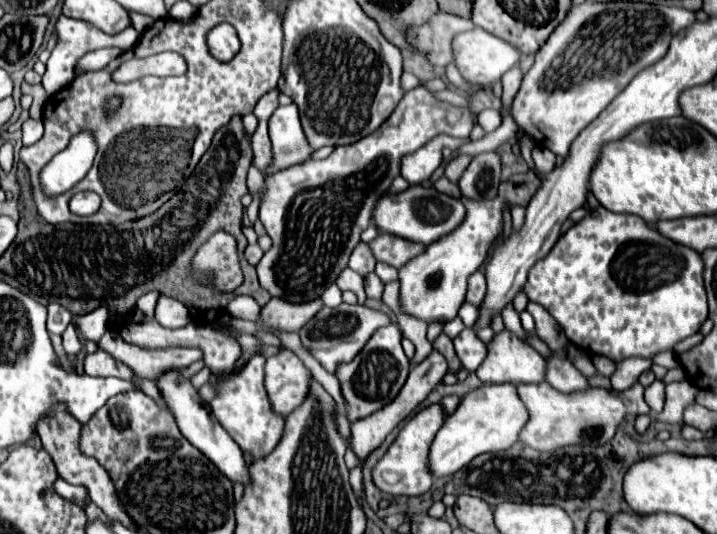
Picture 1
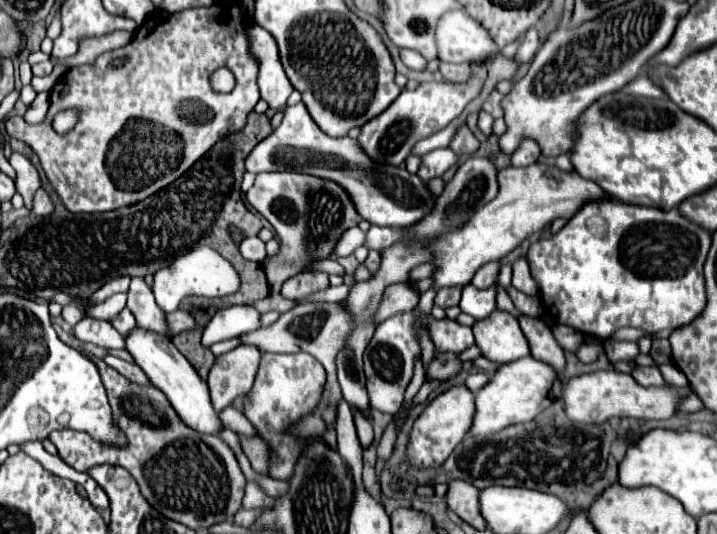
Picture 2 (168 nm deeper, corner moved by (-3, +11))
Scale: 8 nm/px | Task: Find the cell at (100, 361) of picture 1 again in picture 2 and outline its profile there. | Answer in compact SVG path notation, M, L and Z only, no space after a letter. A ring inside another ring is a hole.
M108 355L106 359L102 359L106 365L110 365L110 367L114 367L120 375L124 375L126 379L130 379L132 383L144 383L144 385L148 385L150 381L148 381L148 377L142 373L142 369L138 367L138 365L132 365L132 363L126 363L126 361L122 361L122 359L118 359L118 357L112 357L112 355Z

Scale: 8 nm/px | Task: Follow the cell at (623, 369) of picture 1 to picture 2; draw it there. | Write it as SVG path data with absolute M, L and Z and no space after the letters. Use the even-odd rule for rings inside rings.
M604 341L604 349L612 365L618 361L634 361L640 355L636 341Z

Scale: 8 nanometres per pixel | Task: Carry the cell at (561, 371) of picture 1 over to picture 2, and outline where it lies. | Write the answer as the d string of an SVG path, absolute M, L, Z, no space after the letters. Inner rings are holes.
M522 315L518 321L526 339L530 341L532 357L548 363L550 367L554 367L558 375L562 375L566 369L566 357L564 349L558 345L558 341L552 335L552 329L542 319L532 319L526 315Z

